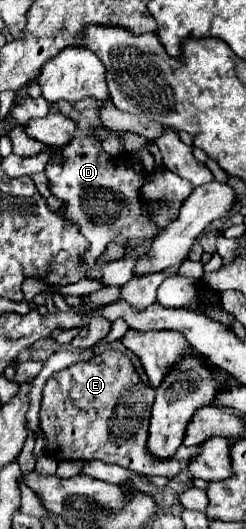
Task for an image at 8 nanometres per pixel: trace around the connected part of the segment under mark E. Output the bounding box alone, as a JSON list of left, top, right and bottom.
[41,354,195,476]

